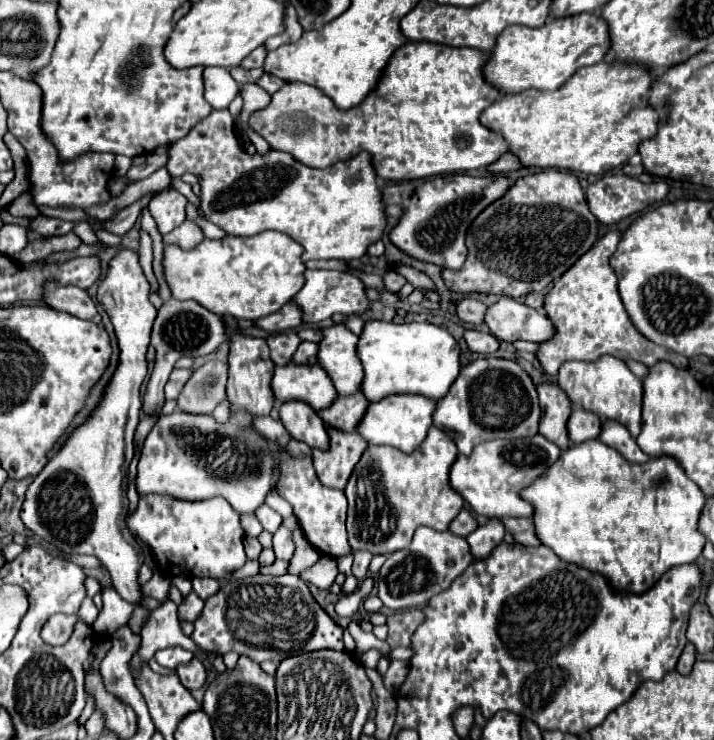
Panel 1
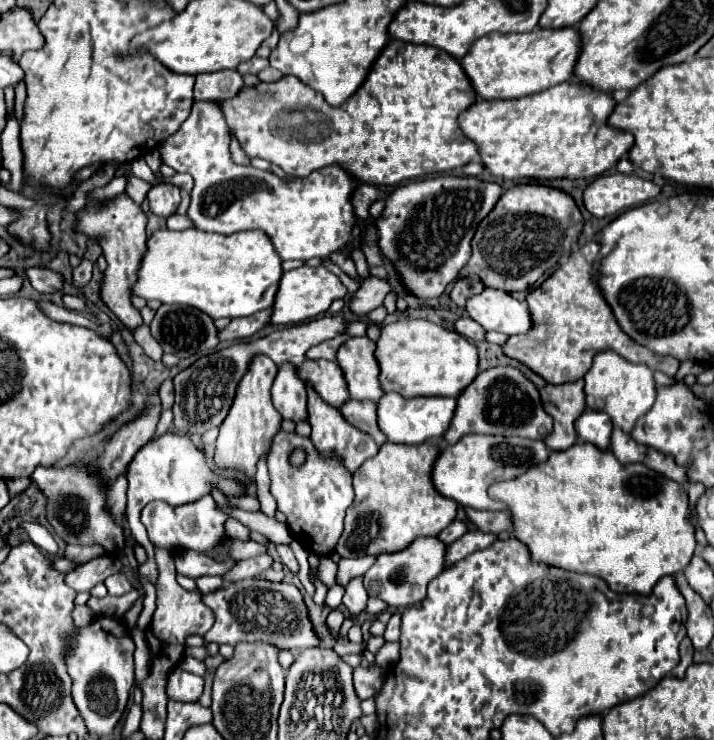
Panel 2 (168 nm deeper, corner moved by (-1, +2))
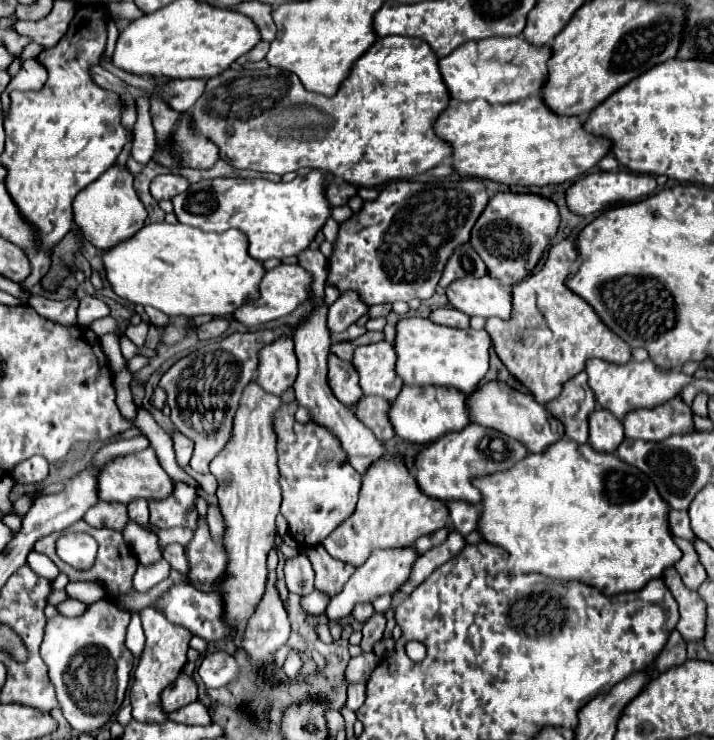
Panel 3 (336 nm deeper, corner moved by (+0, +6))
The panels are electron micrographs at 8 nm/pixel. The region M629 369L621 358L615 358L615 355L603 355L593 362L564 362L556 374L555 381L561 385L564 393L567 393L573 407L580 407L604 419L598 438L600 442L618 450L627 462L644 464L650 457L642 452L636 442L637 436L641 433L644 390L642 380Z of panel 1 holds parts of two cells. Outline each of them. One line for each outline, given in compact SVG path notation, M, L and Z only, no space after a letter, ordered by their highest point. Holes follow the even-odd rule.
M603 355L593 362L568 361L560 366L556 374L557 383L570 398L573 407L580 407L588 413L598 414L602 419L615 420L627 427L627 430L637 439L641 433L643 384L629 370L626 362L615 355Z
M604 419L598 439L603 444L618 450L619 454L626 458L627 462L644 464L644 462L650 460L648 454L644 454L639 448L636 438L627 430L627 427L623 426L622 423L615 422L615 420Z

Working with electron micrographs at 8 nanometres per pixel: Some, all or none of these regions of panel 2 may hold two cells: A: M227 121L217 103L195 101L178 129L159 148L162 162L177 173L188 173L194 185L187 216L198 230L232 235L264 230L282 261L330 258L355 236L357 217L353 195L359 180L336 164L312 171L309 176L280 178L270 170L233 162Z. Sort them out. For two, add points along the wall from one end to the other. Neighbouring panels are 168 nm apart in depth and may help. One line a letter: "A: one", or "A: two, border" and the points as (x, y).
A: one

